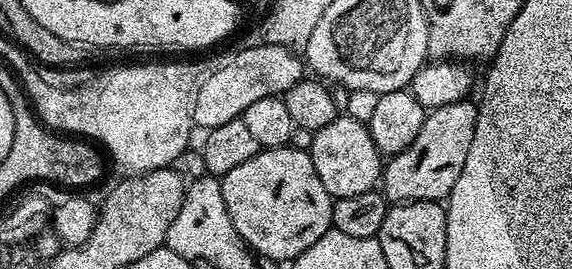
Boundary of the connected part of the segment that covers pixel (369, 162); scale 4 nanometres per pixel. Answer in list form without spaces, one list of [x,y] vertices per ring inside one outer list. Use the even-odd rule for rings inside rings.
[[[337,116],[327,127],[316,130],[313,142],[307,150],[315,171],[323,182],[323,187],[334,199],[347,195],[363,195],[374,188],[373,185],[383,177],[383,155],[371,139],[368,124],[364,120],[356,121],[353,117]]]

